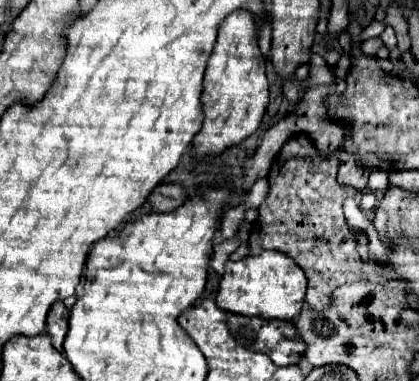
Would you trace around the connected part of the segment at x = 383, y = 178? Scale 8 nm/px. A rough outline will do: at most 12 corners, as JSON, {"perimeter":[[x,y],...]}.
{"perimeter":[[371,171],[369,191],[379,191],[389,187],[387,173]]}

